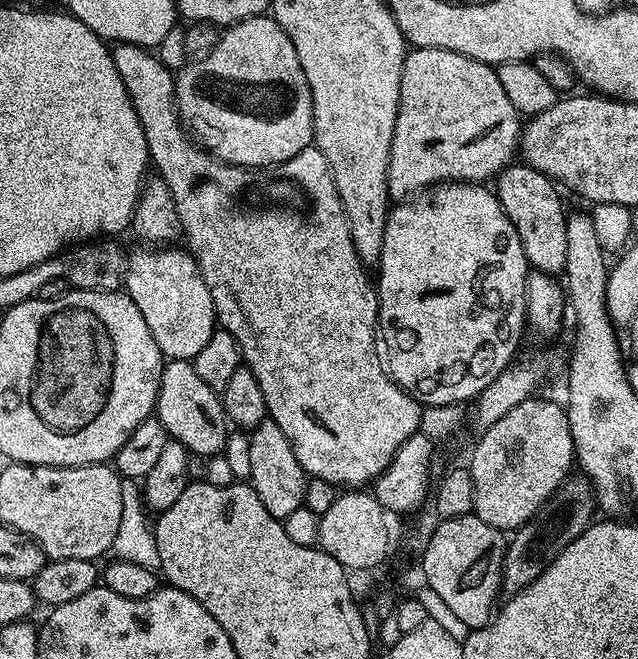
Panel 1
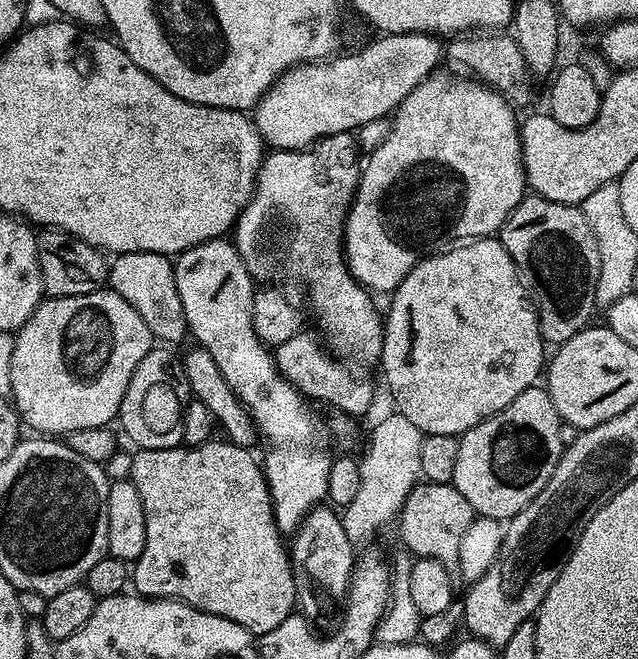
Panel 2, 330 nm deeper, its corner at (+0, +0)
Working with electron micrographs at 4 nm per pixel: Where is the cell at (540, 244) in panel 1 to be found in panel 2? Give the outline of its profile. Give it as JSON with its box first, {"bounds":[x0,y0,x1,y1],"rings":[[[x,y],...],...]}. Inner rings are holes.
{"bounds":[498,194,598,345],"rings":[[[535,194],[525,195],[520,205],[506,218],[498,233],[500,245],[510,254],[524,281],[532,305],[536,308],[536,317],[540,323],[540,337],[549,345],[565,344],[574,334],[589,327],[592,311],[598,308],[596,287],[598,286],[598,242],[594,242],[594,230],[586,222],[583,211],[577,205],[550,202]]]}

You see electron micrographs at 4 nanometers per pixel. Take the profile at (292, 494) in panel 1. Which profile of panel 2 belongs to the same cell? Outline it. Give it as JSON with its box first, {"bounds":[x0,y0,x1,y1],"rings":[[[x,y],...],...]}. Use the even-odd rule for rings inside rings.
{"bounds":[290,507,354,622],"rings":[[[335,507],[311,508],[291,537],[290,559],[299,615],[309,622],[335,617],[348,598],[354,563],[354,545],[346,534],[341,513]]]}

